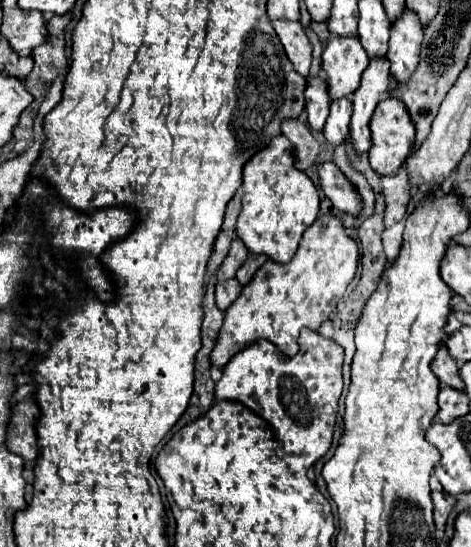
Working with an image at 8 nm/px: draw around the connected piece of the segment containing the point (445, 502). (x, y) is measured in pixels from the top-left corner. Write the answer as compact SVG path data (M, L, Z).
M433 492L433 504L435 504L435 512L433 512L433 516L435 516L435 526L437 526L439 530L443 530L449 512L451 512L453 506L455 506L455 498L449 496L447 492Z

